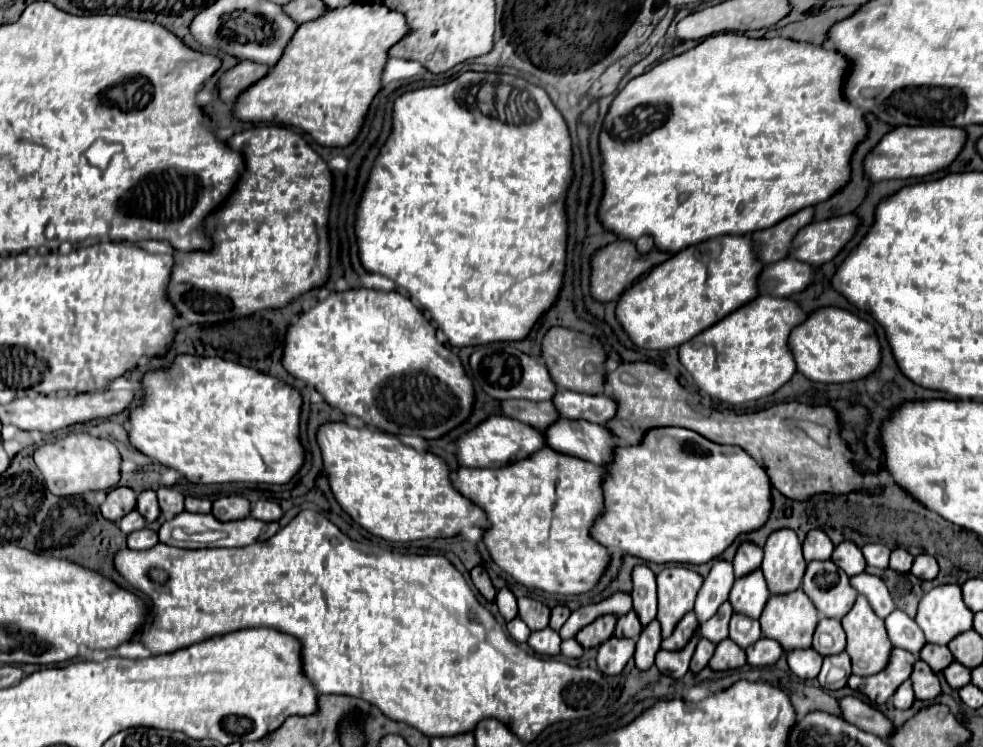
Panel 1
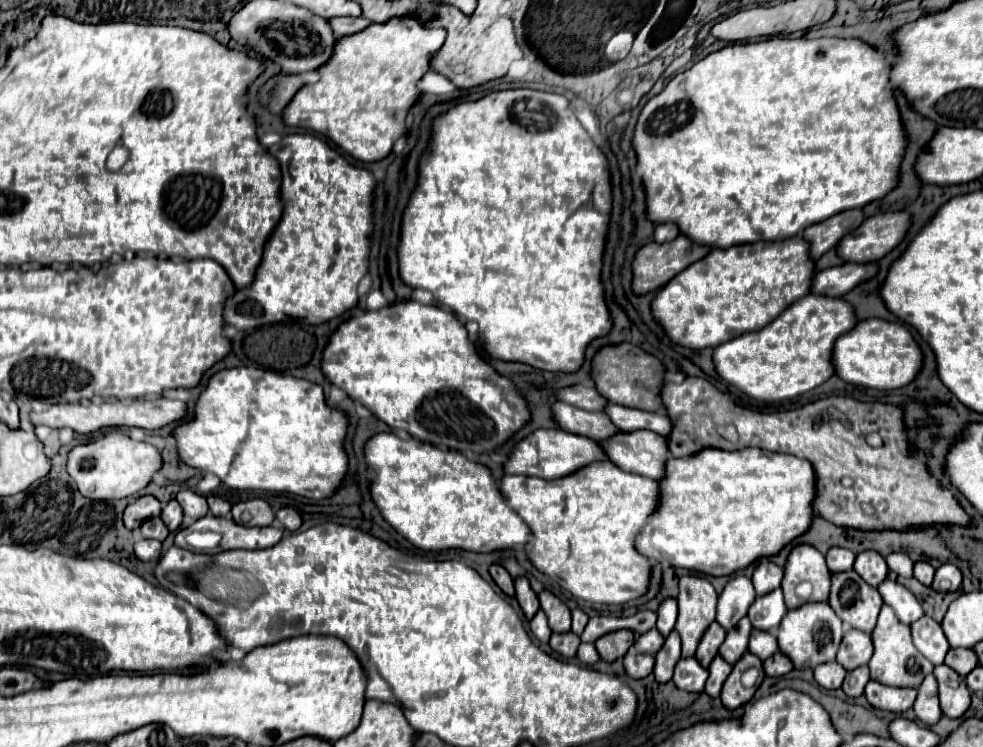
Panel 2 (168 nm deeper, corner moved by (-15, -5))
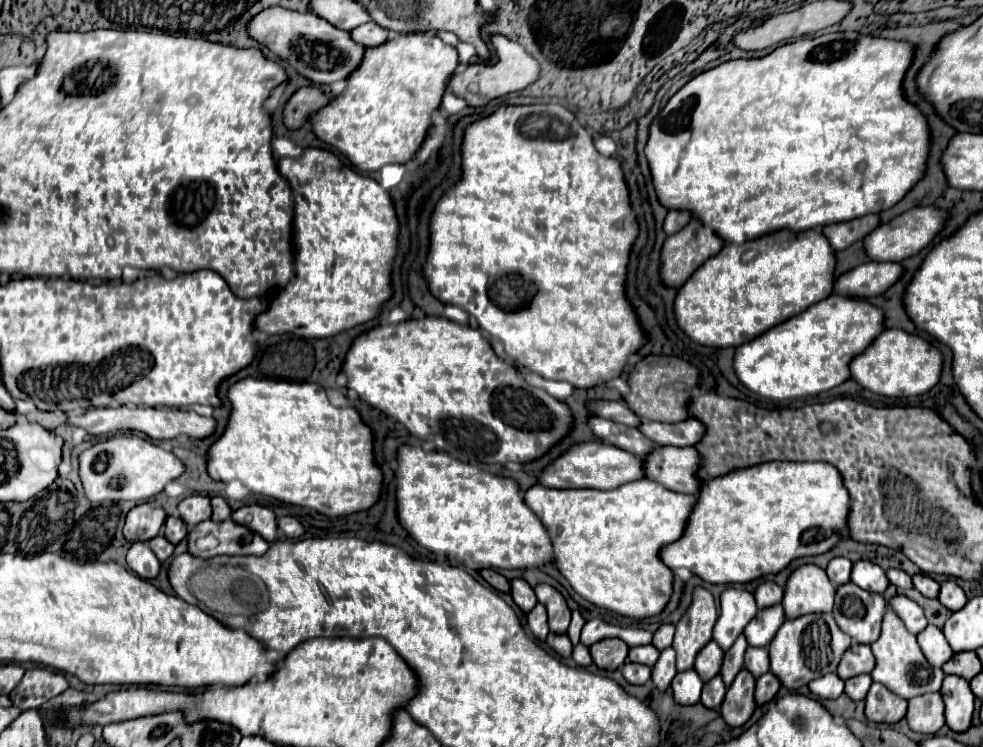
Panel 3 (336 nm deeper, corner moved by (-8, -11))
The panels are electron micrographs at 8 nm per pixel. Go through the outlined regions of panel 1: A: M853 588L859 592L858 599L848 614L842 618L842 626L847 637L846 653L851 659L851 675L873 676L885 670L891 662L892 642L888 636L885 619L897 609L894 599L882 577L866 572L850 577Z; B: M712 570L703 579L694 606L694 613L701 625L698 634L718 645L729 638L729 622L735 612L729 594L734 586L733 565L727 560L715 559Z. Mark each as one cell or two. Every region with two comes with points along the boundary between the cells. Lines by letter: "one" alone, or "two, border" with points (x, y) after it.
A: two, border (859, 594), (861, 593), (867, 599), (871, 608), (884, 619)
B: two, border (728, 601), (712, 617), (701, 623)

